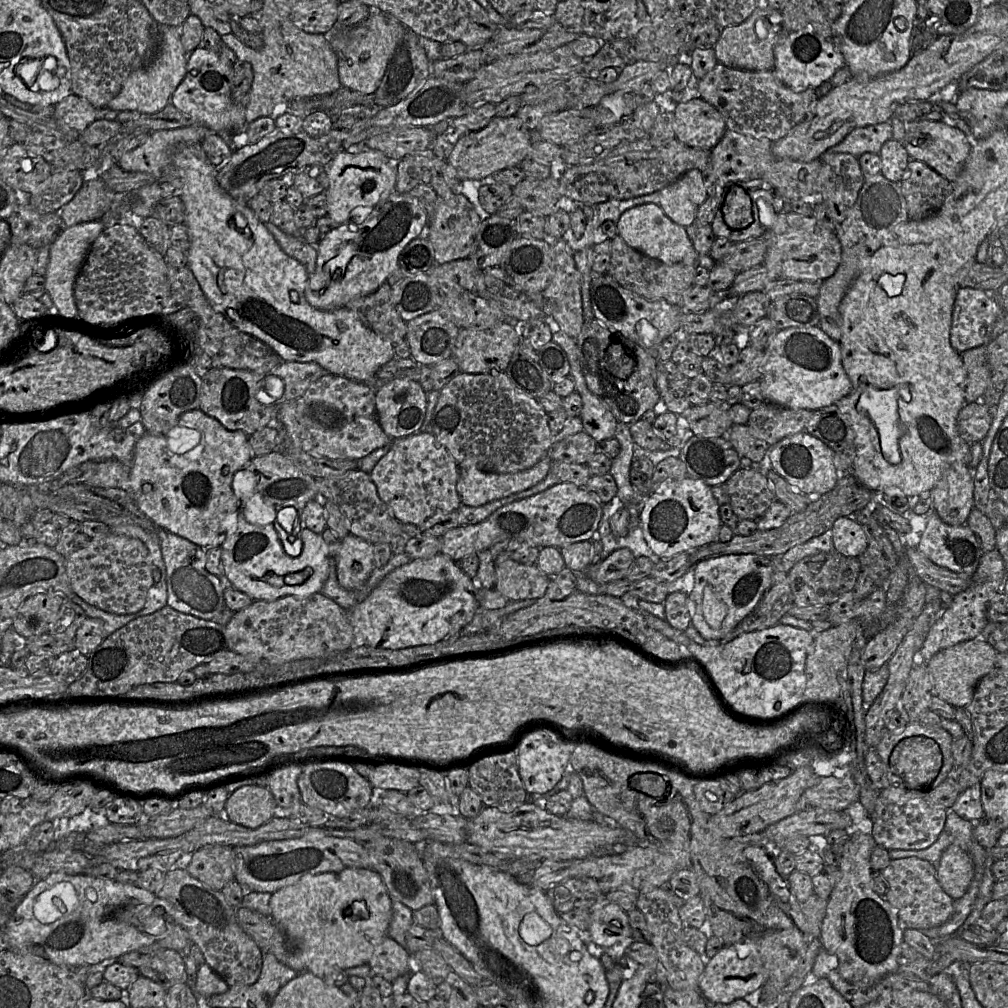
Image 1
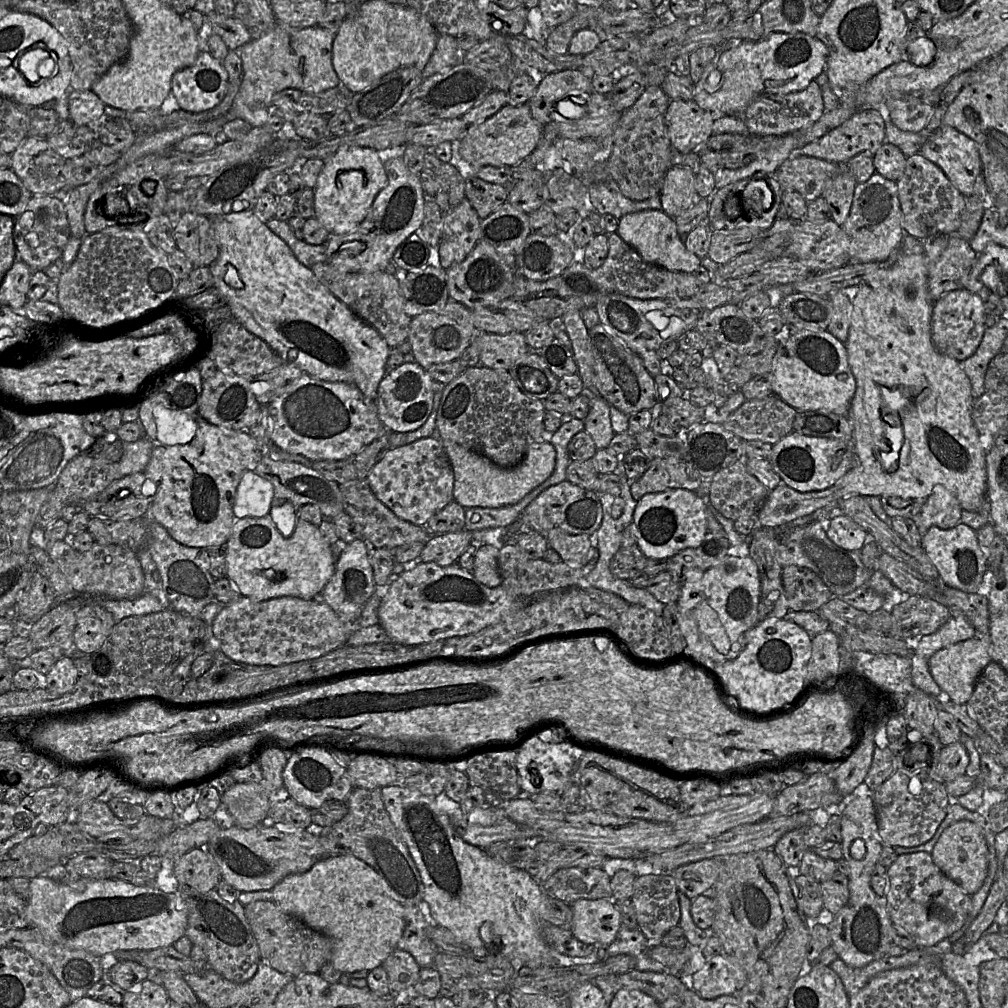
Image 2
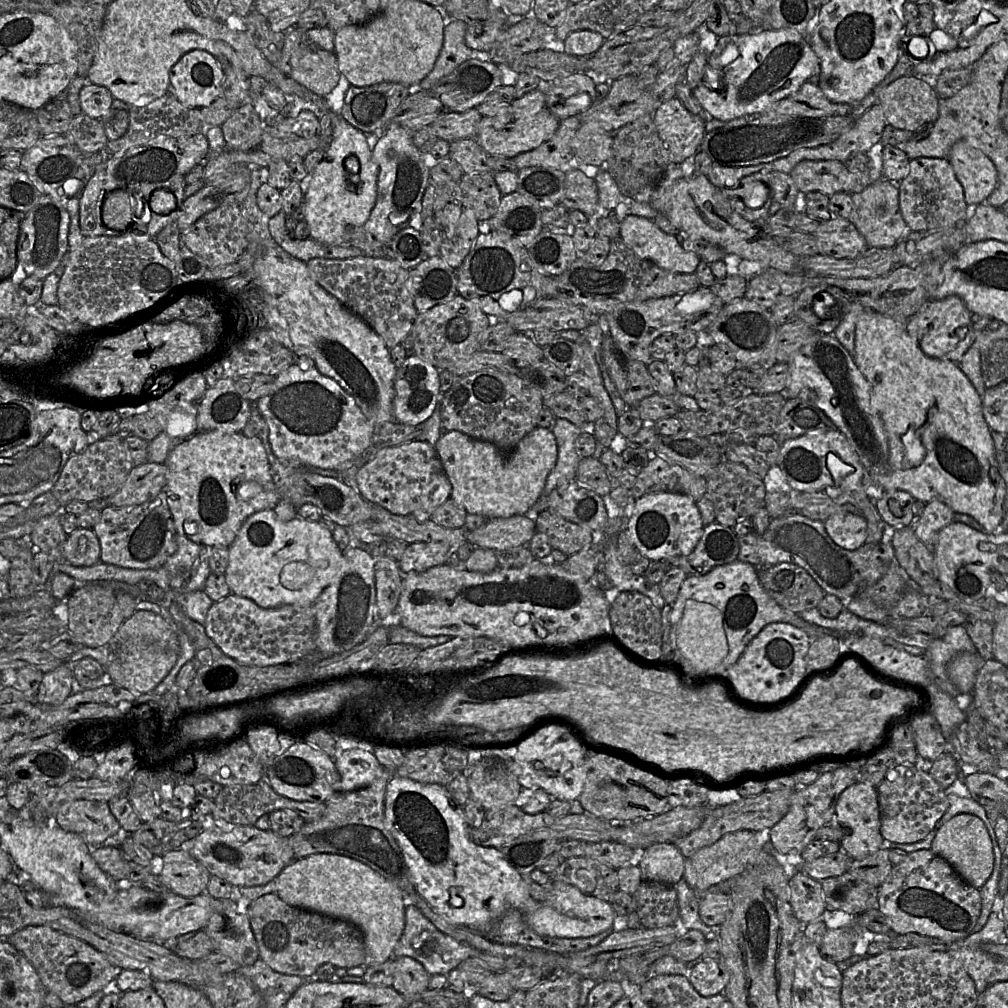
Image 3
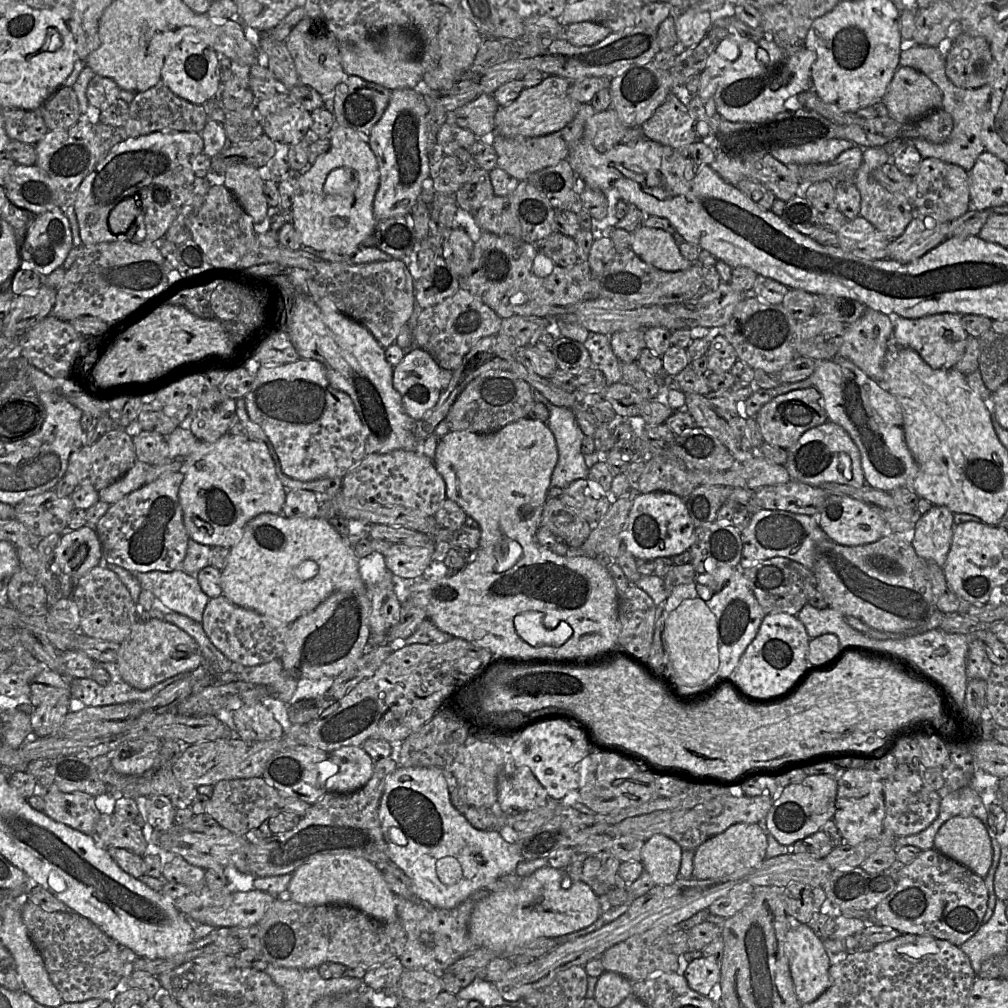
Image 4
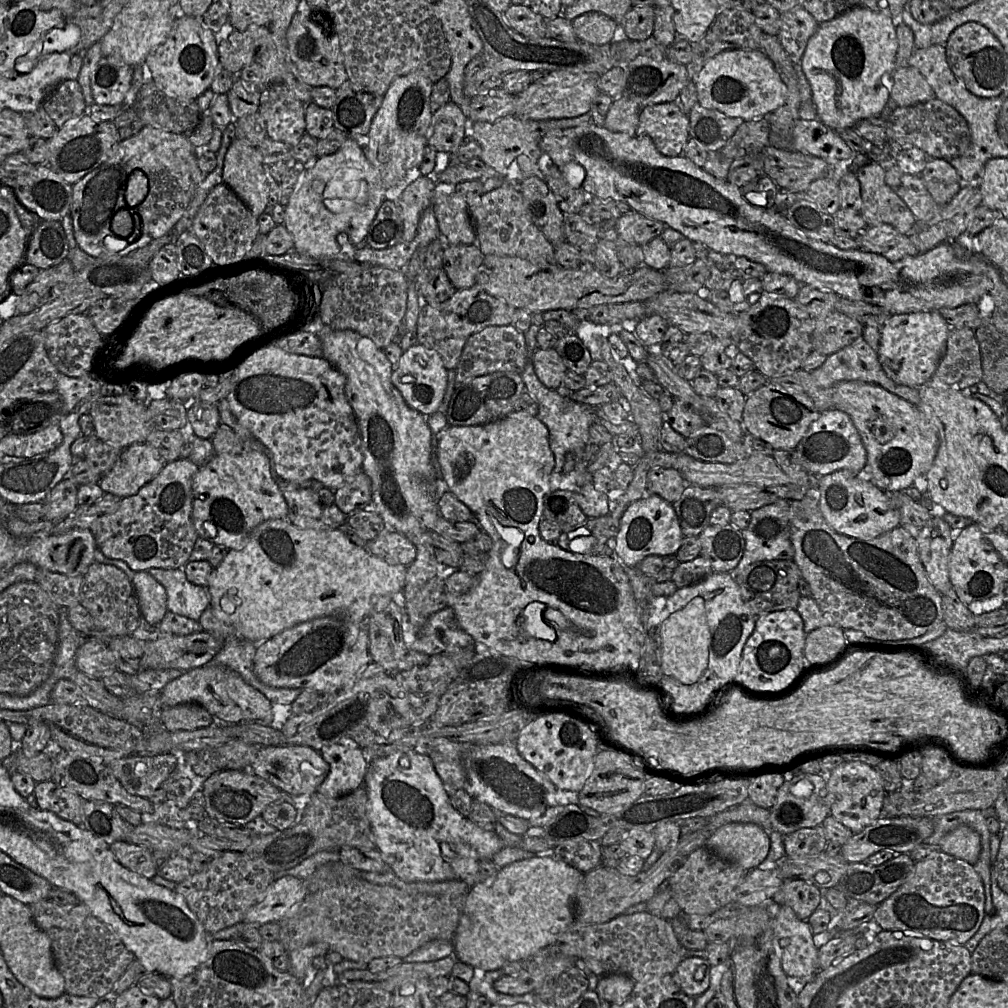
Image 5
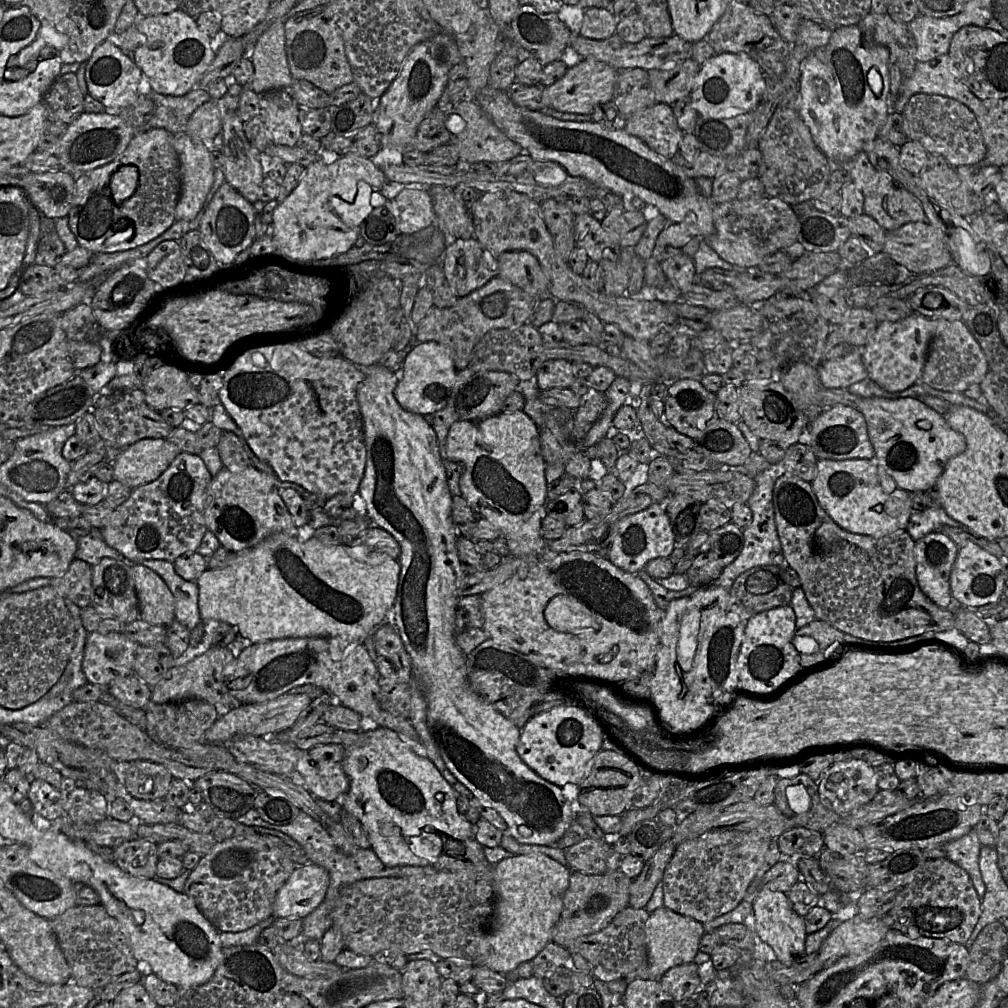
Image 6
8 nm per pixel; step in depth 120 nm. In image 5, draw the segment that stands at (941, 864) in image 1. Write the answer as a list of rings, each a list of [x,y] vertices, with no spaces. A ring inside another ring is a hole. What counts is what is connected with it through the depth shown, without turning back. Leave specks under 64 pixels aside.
[[[960,825],[942,837],[939,848],[944,853],[974,865],[981,853],[981,838],[971,827]]]

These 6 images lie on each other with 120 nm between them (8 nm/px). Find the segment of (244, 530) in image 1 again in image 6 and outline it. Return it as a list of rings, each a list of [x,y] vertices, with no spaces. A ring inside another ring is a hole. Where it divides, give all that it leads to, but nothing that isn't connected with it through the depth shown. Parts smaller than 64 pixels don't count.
[[[275,533],[264,539],[256,546],[244,550],[232,556],[229,564],[220,569],[207,568],[196,580],[199,589],[199,612],[201,623],[209,620],[218,620],[234,626],[237,633],[251,641],[251,643],[261,643],[282,638],[303,638],[303,637],[337,637],[348,636],[352,639],[363,642],[364,639],[386,620],[389,610],[393,609],[394,600],[398,587],[398,580],[401,566],[397,559],[388,559],[378,565],[370,565],[359,561],[347,552],[347,546],[325,544],[312,537],[307,541],[300,541],[296,537],[288,536],[284,533]]]

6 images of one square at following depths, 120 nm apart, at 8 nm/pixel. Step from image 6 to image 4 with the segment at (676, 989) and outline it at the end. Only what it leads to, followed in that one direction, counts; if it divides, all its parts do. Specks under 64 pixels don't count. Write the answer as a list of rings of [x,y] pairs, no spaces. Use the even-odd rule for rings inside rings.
[[[705,957],[692,960],[684,973],[689,987],[695,992],[711,997],[715,984],[720,982],[720,965]]]

